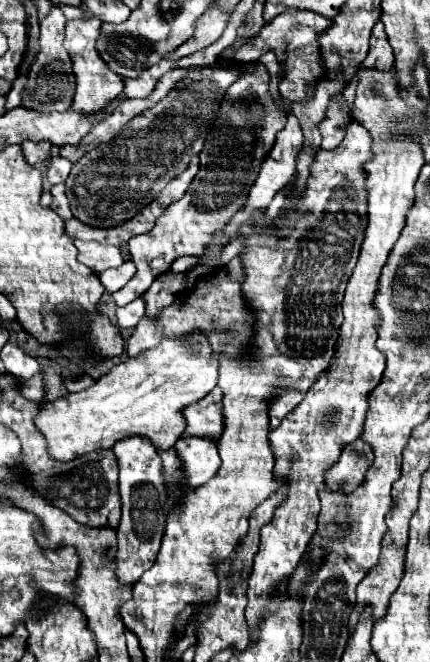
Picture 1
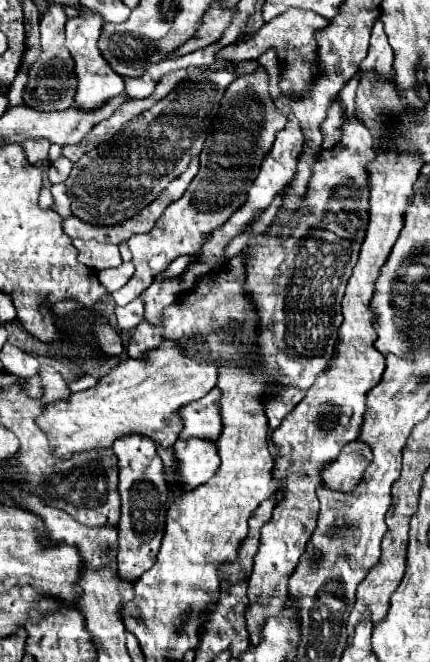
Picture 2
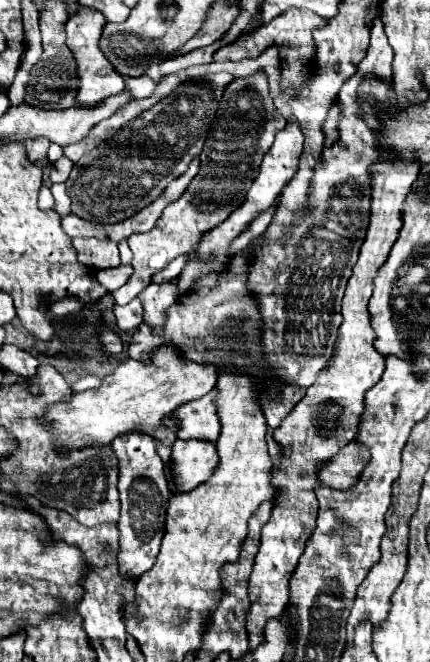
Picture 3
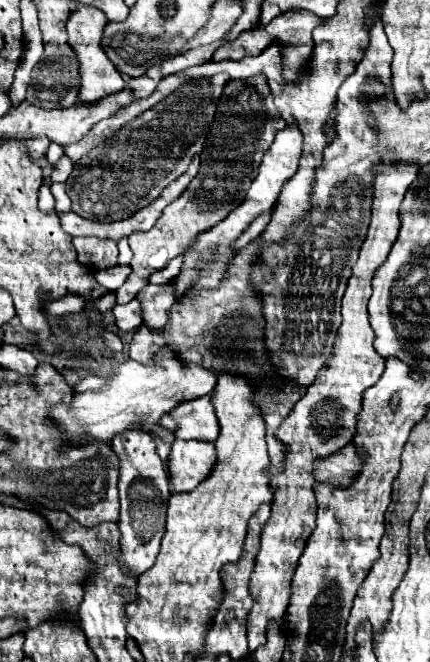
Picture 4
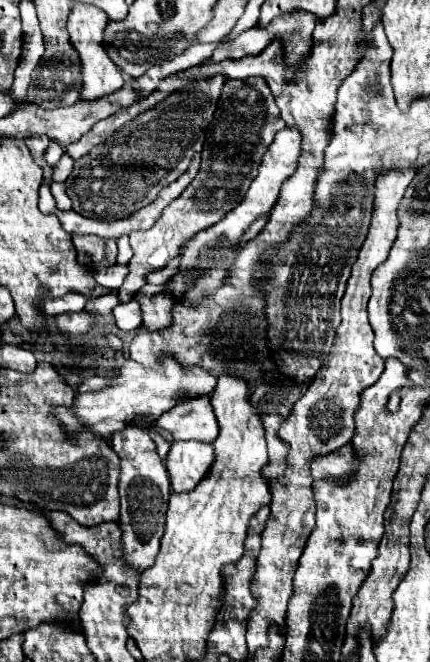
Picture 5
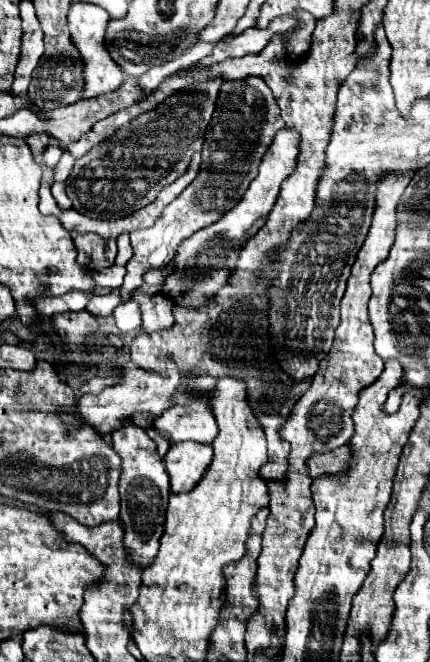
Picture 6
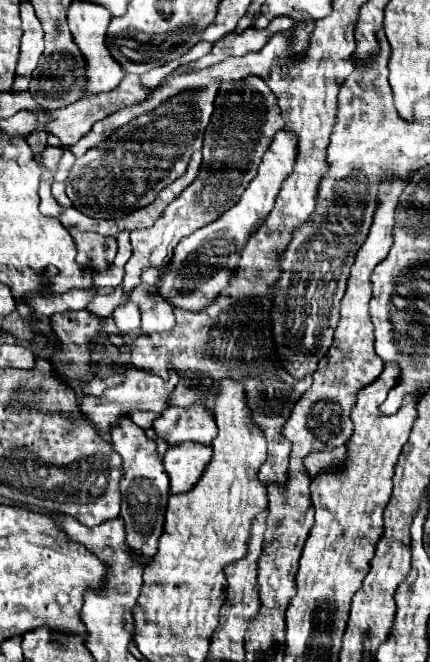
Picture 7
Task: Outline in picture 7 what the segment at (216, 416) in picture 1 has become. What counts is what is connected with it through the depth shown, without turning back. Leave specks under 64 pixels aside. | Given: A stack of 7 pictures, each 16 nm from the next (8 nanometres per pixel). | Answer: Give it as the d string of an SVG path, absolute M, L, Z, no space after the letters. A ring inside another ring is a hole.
M200 402L186 408L182 406L168 408L160 418L154 420L154 430L170 446L180 442L210 444L218 434L212 412Z

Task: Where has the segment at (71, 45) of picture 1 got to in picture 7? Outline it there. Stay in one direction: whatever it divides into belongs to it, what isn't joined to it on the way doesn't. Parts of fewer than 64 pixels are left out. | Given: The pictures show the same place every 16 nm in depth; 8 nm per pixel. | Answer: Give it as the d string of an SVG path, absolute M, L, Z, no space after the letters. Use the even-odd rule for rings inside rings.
M72 2L70 10L68 10L68 26L70 26L72 38L78 44L80 52L82 52L82 58L86 60L86 70L84 70L86 90L84 90L84 96L110 92L124 78L122 66L110 56L110 52L106 48L106 28L108 28L108 24L110 24L110 12L106 12L106 8L100 8L96 4Z

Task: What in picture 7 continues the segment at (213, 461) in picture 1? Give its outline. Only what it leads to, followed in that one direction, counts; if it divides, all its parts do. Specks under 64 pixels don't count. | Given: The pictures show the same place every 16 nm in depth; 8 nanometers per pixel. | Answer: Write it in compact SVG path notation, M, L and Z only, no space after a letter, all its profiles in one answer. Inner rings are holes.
M198 442L172 446L164 454L164 468L170 476L170 492L182 494L194 488L212 458L212 448Z

